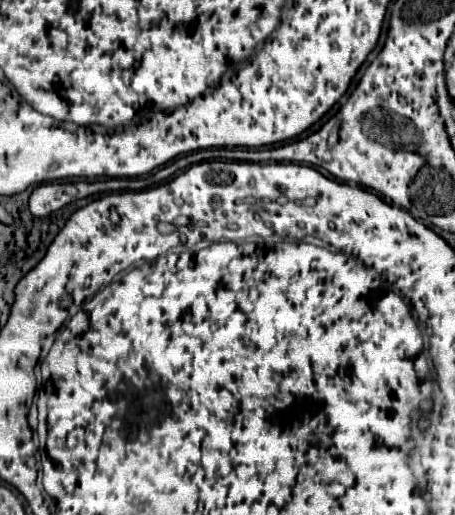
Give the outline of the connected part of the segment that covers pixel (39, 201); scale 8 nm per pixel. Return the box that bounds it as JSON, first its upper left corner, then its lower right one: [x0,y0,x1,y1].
[29,184,75,216]

